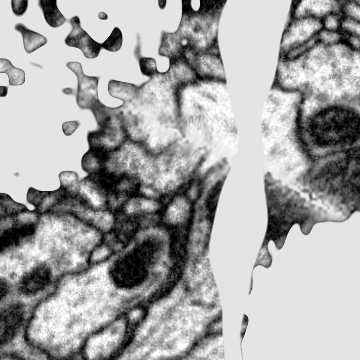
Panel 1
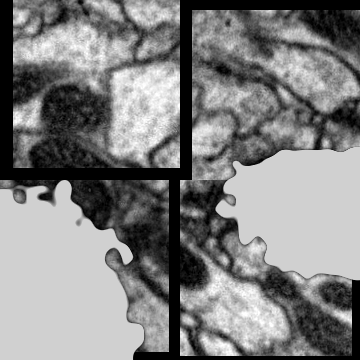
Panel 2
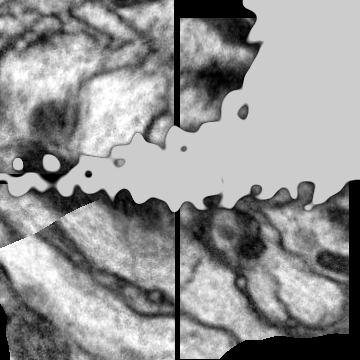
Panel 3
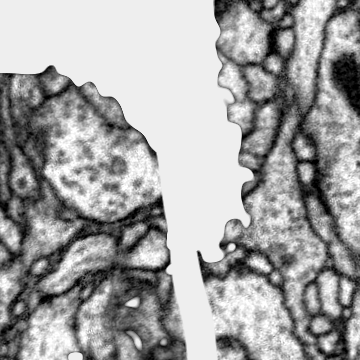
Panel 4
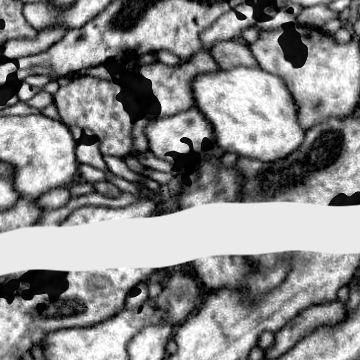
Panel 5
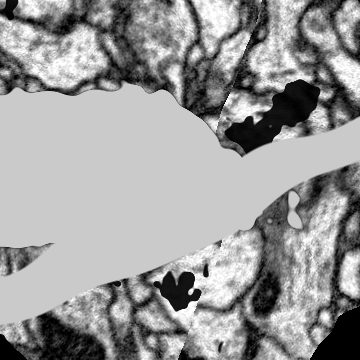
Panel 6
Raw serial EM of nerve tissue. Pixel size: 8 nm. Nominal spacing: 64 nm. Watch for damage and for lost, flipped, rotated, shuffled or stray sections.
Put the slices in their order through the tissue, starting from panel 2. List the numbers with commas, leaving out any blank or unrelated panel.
2, 1, 3, 5, 6, 4

